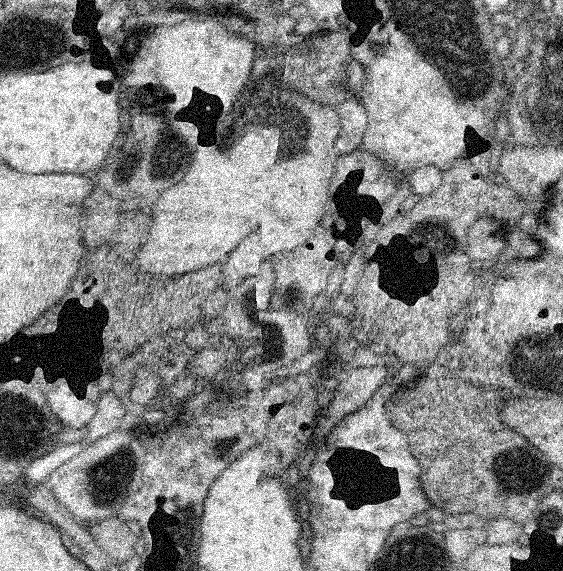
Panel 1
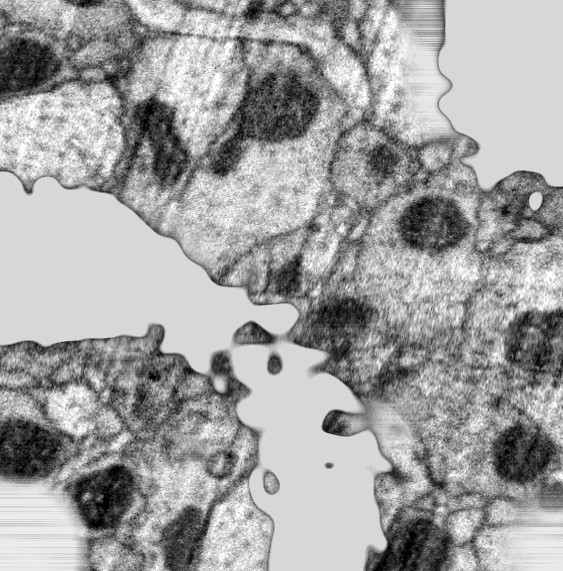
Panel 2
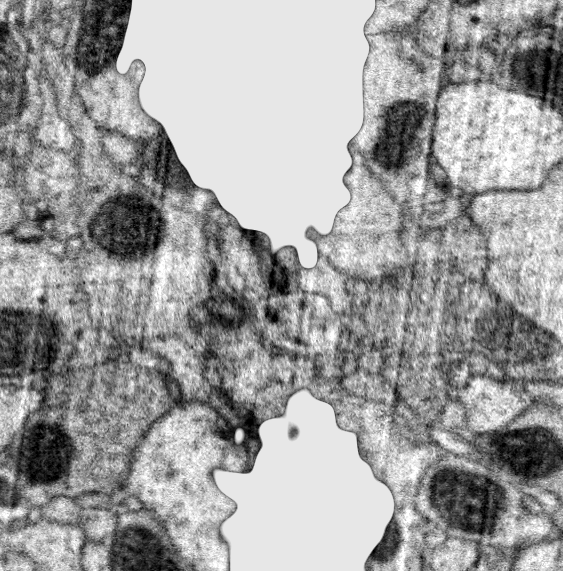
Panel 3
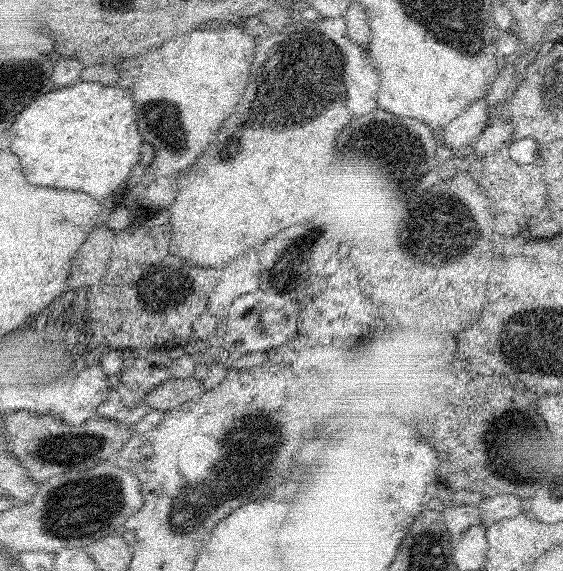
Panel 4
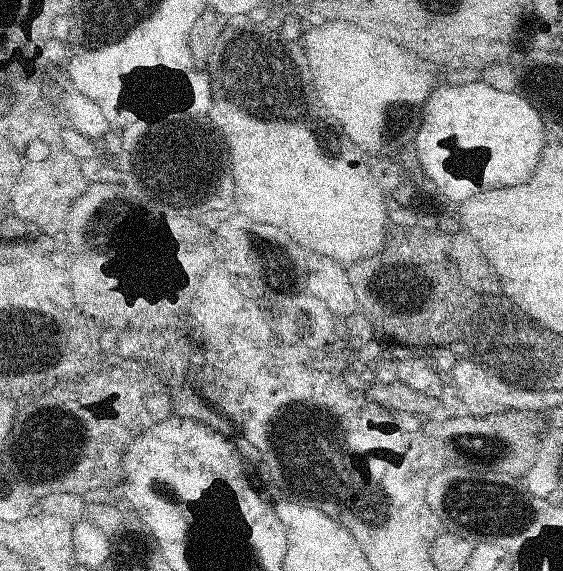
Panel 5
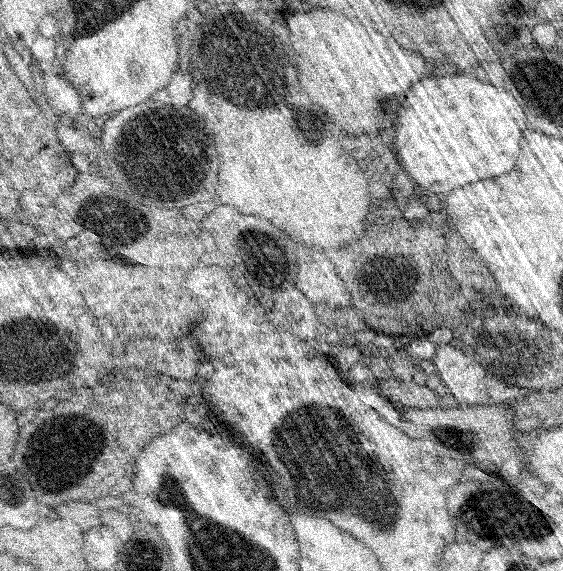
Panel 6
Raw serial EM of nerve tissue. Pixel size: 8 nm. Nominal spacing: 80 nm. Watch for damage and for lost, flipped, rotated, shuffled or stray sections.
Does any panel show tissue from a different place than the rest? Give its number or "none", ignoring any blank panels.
none

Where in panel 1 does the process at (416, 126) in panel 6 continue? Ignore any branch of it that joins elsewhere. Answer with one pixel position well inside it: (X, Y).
(63, 121)

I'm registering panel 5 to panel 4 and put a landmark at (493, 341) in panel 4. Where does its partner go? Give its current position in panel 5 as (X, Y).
(69, 341)

